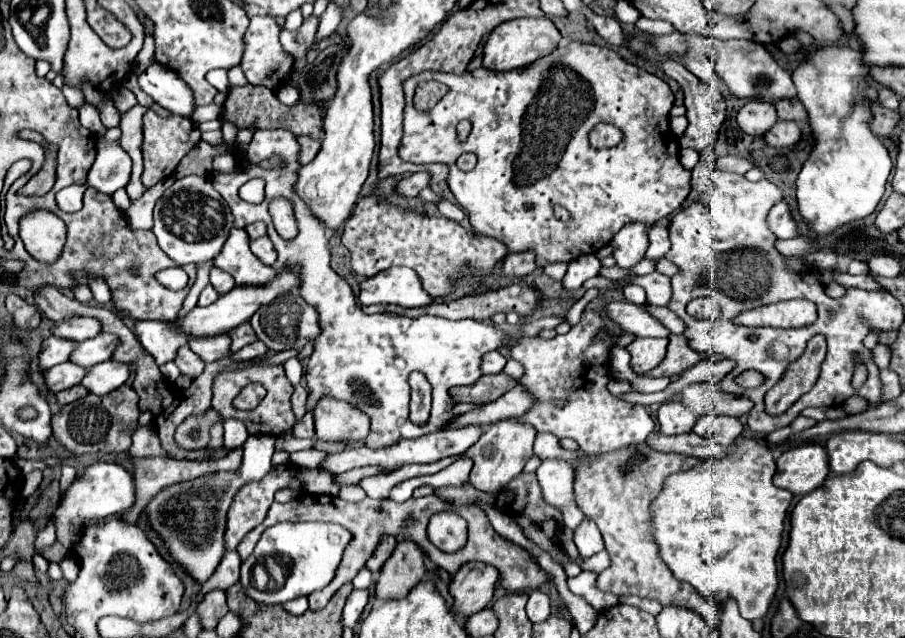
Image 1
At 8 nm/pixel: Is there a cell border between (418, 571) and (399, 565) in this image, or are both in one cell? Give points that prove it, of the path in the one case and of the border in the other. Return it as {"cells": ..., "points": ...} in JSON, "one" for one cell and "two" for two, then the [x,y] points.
{"cells":"one","points":[[409,575]]}

